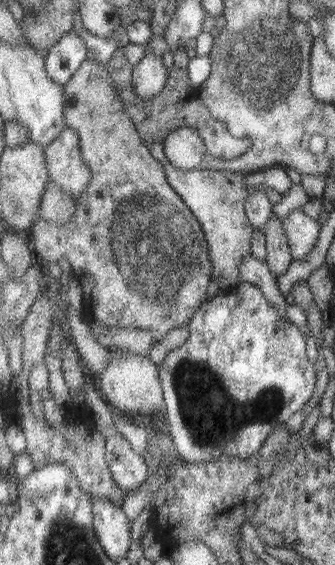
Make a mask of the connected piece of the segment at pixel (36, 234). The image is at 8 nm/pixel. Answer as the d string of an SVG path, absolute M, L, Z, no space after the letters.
M87 60L81 69L73 76L72 81L64 85L65 96L68 96L68 104L65 109L65 118L67 126L74 128L80 134L80 147L83 150L85 164L88 164L89 171L93 171L93 182L89 184L88 189L76 200L76 211L71 220L62 227L53 224L48 220L40 218L37 224L31 229L30 244L35 250L37 258L43 263L56 263L65 258L70 268L73 268L71 274L77 276L77 280L81 280L83 290L85 290L85 308L89 308L93 312L93 317L97 322L107 324L109 326L123 327L139 327L154 332L154 335L161 340L165 334L169 334L171 330L180 326L187 326L193 321L195 314L201 309L206 301L207 290L213 279L214 264L210 255L208 238L206 237L204 227L198 221L196 214L189 208L188 203L177 194L177 191L169 185L168 176L161 162L152 155L150 148L144 143L142 136L137 130L137 124L127 114L124 103L121 102L116 88L114 86L112 75L109 74L106 64L99 64L93 60Z

